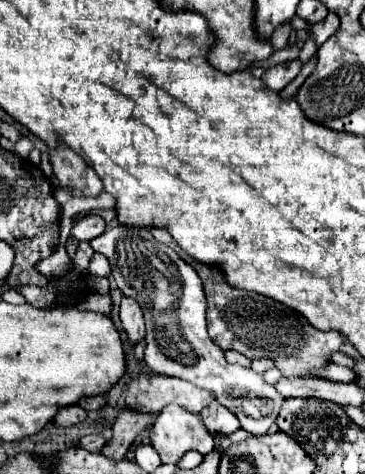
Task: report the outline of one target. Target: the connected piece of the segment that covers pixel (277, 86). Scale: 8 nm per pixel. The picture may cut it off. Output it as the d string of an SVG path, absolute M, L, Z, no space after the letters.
M294 59L294 61L282 63L282 65L270 67L270 69L264 73L262 81L264 81L270 89L274 89L274 91L282 91L282 89L300 73L300 69L302 69L302 63L300 63L298 59Z

